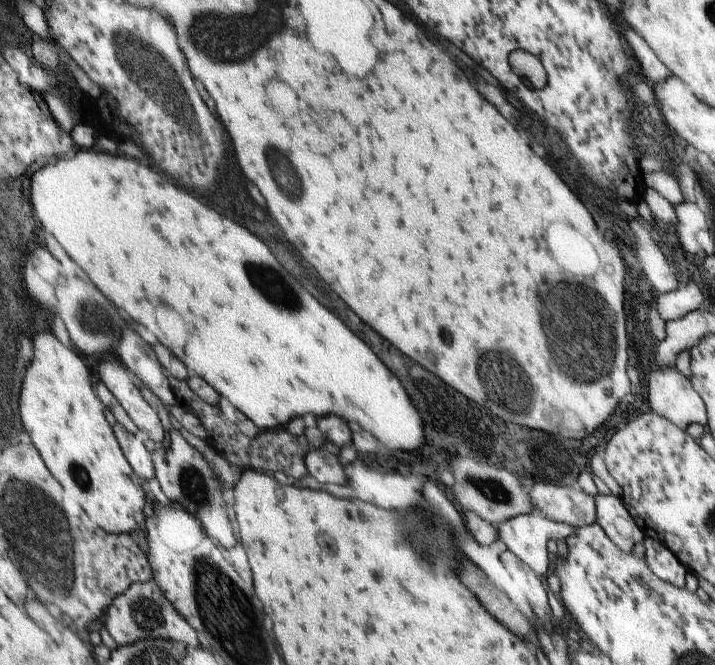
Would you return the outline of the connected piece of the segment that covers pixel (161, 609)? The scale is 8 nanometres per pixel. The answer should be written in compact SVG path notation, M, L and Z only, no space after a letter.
M154 579L147 583L137 582L128 593L118 597L104 622L120 646L134 644L144 638L182 640L196 648L202 644L200 632L190 626L190 621L170 602L162 587Z

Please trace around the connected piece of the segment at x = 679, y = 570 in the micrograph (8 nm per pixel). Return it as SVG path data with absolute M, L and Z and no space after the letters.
M645 537L643 540L645 546L645 563L647 567L660 578L679 589L686 586L686 568L678 564L678 557L668 550L662 541L655 541L653 538Z

